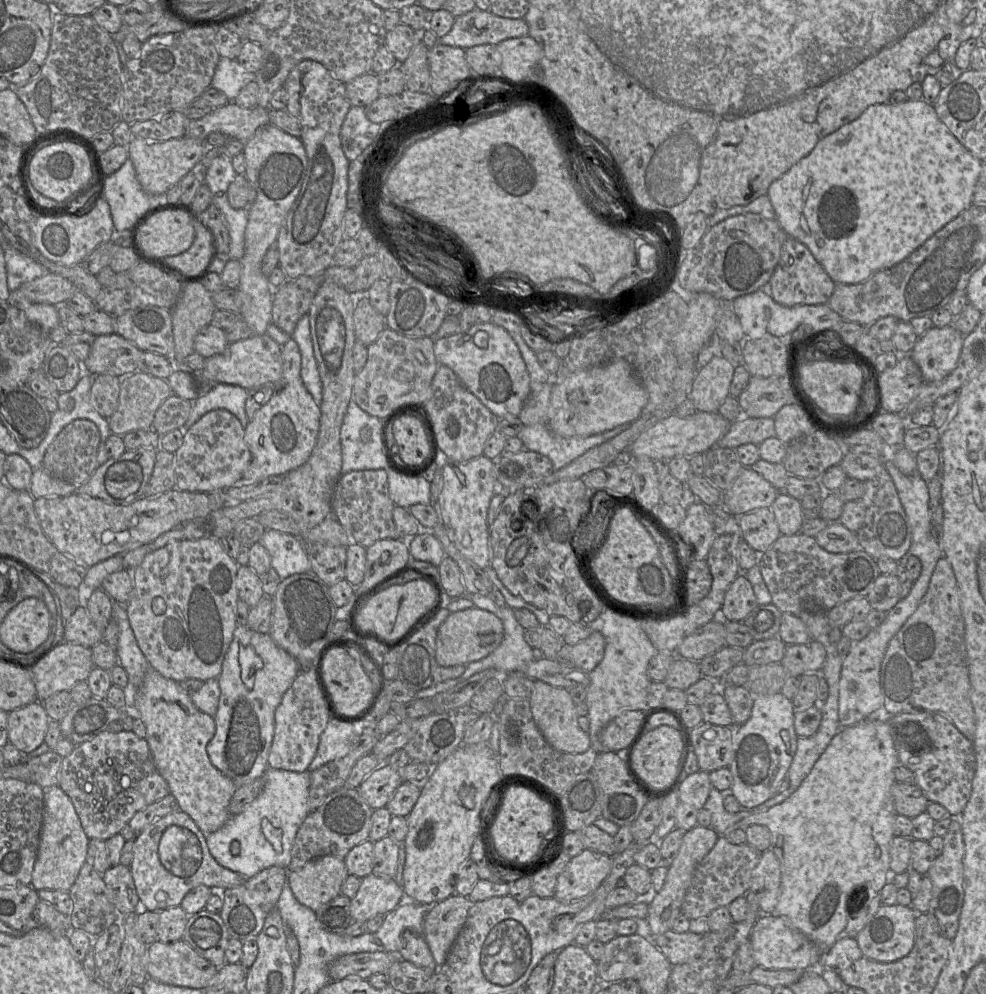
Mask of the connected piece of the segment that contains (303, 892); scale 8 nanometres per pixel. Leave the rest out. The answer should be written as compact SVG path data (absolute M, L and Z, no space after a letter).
M325 855L307 862L295 871L288 871L287 881L298 902L315 911L323 904L340 895L340 889L348 876L344 859L332 855Z

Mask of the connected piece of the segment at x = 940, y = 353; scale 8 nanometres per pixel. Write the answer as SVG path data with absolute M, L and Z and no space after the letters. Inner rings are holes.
M952 324L933 326L918 338L910 355L920 368L924 382L940 381L955 369L963 339Z

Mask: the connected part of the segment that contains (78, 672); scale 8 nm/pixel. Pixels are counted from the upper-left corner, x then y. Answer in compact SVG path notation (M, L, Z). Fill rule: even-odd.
M63 641L30 668L37 699L44 702L60 691L70 691L79 682L86 681L94 668L91 648Z

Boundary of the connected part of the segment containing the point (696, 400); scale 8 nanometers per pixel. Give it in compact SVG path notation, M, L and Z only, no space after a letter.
M713 356L693 379L689 399L697 411L717 412L729 396L735 366L722 356Z

